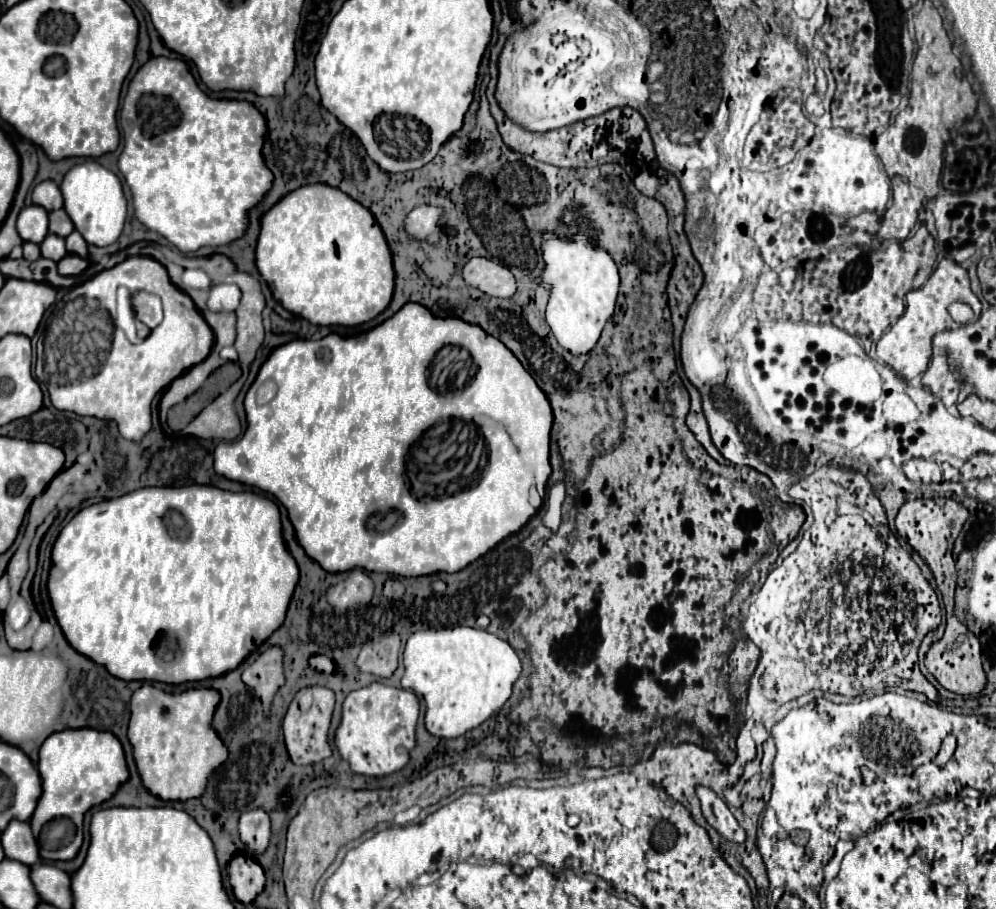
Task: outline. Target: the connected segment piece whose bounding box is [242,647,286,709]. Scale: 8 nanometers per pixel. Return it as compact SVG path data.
M280 647L266 649L242 673L242 681L256 691L262 705L268 709L276 691L284 685L284 651Z

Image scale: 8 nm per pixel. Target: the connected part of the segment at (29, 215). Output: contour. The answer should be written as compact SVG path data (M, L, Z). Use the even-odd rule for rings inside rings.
M38 205L24 207L16 221L18 235L30 243L42 243L48 235L48 213Z

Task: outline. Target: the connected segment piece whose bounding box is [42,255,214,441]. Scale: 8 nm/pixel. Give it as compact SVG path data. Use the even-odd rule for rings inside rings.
M128 257L116 267L98 273L84 285L74 287L72 293L80 299L70 299L64 303L64 307L52 317L44 337L42 369L48 377L46 387L50 401L60 411L116 421L122 437L128 441L140 441L152 425L150 403L154 395L166 389L186 369L202 363L208 357L214 341L212 329L196 309L194 301L170 283L166 267L152 257ZM120 285L124 285L130 295L142 291L158 295L164 305L164 321L152 329L142 343L136 345L126 341L124 333L118 329L114 331L112 339L112 331L106 331L112 327L110 317L102 319L102 315L108 315L108 311L116 311L116 289Z

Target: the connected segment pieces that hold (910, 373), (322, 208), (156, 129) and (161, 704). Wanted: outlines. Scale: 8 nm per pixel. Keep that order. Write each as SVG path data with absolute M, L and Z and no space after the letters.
M942 259L930 279L920 287L914 289L906 295L906 311L904 315L896 321L894 327L890 327L878 341L876 345L876 355L880 361L890 365L904 381L912 381L914 377L922 375L928 367L930 355L932 355L932 337L940 331L956 329L958 325L948 313L948 307L956 301L968 303L974 309L974 315L980 315L980 301L978 297L970 291L970 281L966 269L956 265L954 261Z
M326 183L302 185L262 215L256 267L274 299L312 325L368 323L388 307L394 291L392 253L374 215Z
M152 57L132 79L124 105L120 109L120 125L124 129L124 149L122 155L118 159L118 169L124 175L130 193L132 193L132 205L136 211L136 217L142 225L146 225L148 229L160 233L162 237L166 237L172 245L176 245L182 253L190 253L190 251L198 251L204 245L226 245L234 239L240 239L248 227L248 219L246 213L248 209L252 209L262 197L264 193L272 187L272 173L270 169L266 169L264 161L262 161L262 141L266 135L266 121L264 117L246 101L228 101L228 99L212 99L208 97L196 83L196 79L190 73L190 67L182 61L182 59L166 59L166 57Z
M142 685L130 701L130 723L128 723L128 741L132 745L134 761L138 767L138 775L142 785L150 789L162 801L186 801L200 797L206 789L206 781L212 771L222 765L228 757L226 743L218 733L214 733L212 717L216 705L220 701L220 693L216 689L186 689L182 693L166 693L152 685Z

